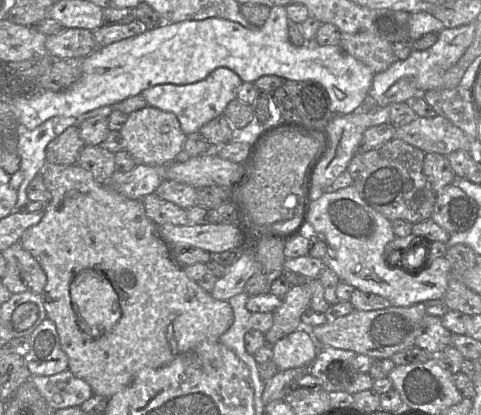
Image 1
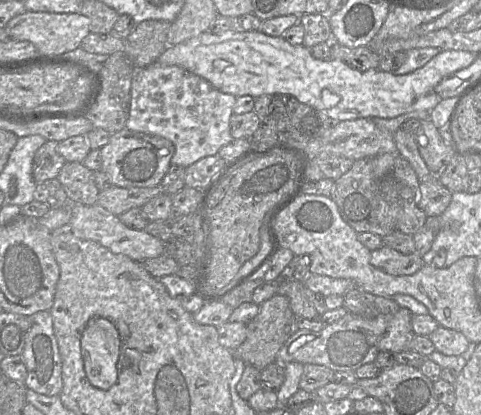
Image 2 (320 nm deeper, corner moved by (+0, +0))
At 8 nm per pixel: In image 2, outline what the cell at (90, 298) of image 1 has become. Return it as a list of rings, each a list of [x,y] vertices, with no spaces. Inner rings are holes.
[[[95,317],[88,321],[81,336],[84,370],[91,384],[108,390],[117,382],[120,335],[108,319]]]

